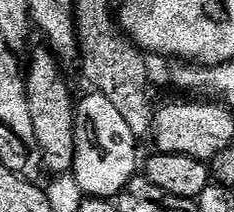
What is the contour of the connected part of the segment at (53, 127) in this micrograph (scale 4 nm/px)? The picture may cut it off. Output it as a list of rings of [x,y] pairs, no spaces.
[[[34,46],[31,51],[33,60],[24,68],[23,78],[27,93],[27,109],[31,109],[31,126],[35,129],[35,141],[39,141],[42,168],[50,176],[67,175],[73,170],[75,157],[75,95],[69,92],[63,65],[48,46]]]

